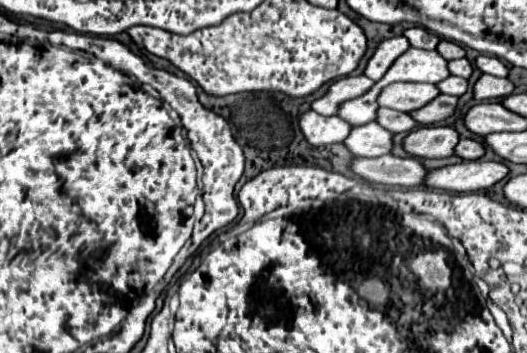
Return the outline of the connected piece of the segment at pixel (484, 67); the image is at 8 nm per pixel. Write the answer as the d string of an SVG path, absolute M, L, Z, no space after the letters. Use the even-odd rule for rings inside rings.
M480 55L476 59L476 65L482 73L490 73L496 77L508 77L508 67L498 59L498 57L490 57L490 55ZM504 71L504 73L502 73Z

